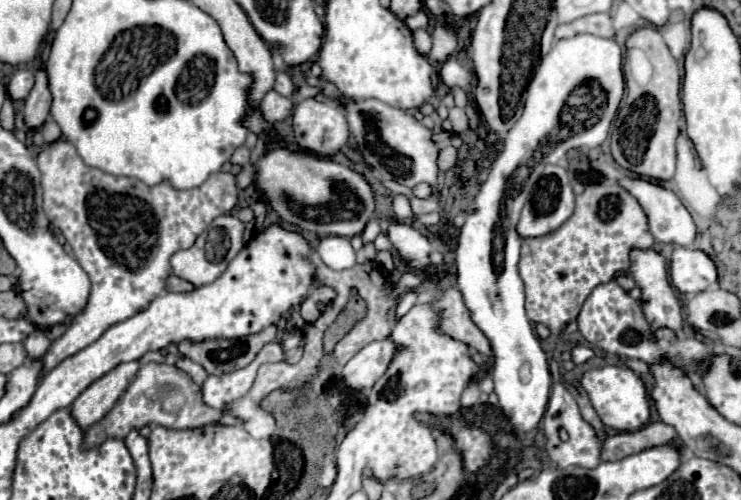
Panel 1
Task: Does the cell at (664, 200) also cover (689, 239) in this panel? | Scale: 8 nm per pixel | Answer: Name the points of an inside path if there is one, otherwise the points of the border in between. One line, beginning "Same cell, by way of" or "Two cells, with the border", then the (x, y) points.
Same cell, by way of (675, 219)

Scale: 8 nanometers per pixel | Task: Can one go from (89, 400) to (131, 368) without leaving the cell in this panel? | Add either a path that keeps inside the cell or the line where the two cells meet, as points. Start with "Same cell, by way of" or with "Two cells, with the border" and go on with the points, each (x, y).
Same cell, by way of (96, 397)

